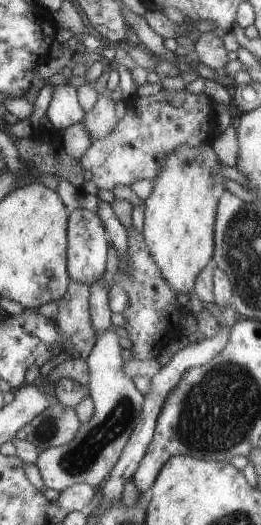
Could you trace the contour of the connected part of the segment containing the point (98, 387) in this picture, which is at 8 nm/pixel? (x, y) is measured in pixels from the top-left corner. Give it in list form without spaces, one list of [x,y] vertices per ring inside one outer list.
[[[113,325],[98,337],[88,362],[90,365],[89,395],[96,403],[96,412],[91,421],[84,423],[77,435],[68,444],[53,446],[39,452],[36,465],[39,467],[46,487],[63,492],[75,484],[88,483],[100,489],[113,468],[121,459],[138,423],[143,417],[146,395],[143,395],[132,377],[123,371],[123,347]]]

